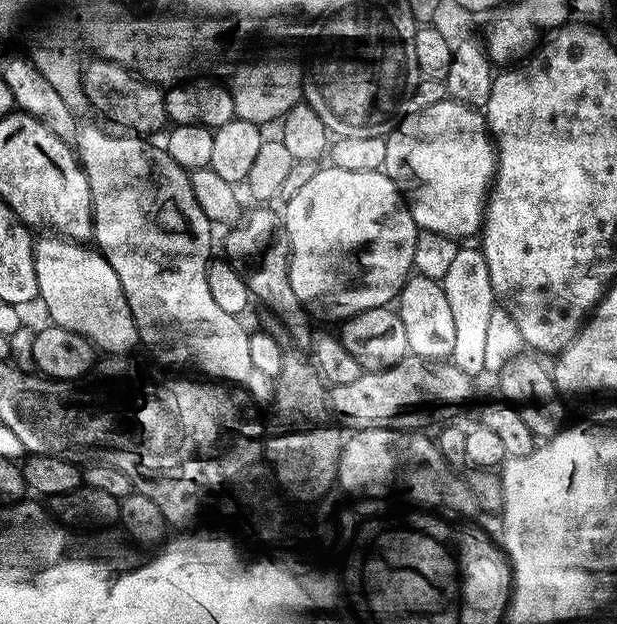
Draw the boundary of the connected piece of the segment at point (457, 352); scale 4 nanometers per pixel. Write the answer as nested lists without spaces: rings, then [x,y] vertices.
[[[458,247],[448,271],[442,278],[442,283],[456,331],[450,361],[461,372],[477,378],[479,374],[482,375],[485,372],[486,331],[489,316],[496,303],[492,292],[492,281],[489,280],[489,268],[486,267],[482,249]]]

